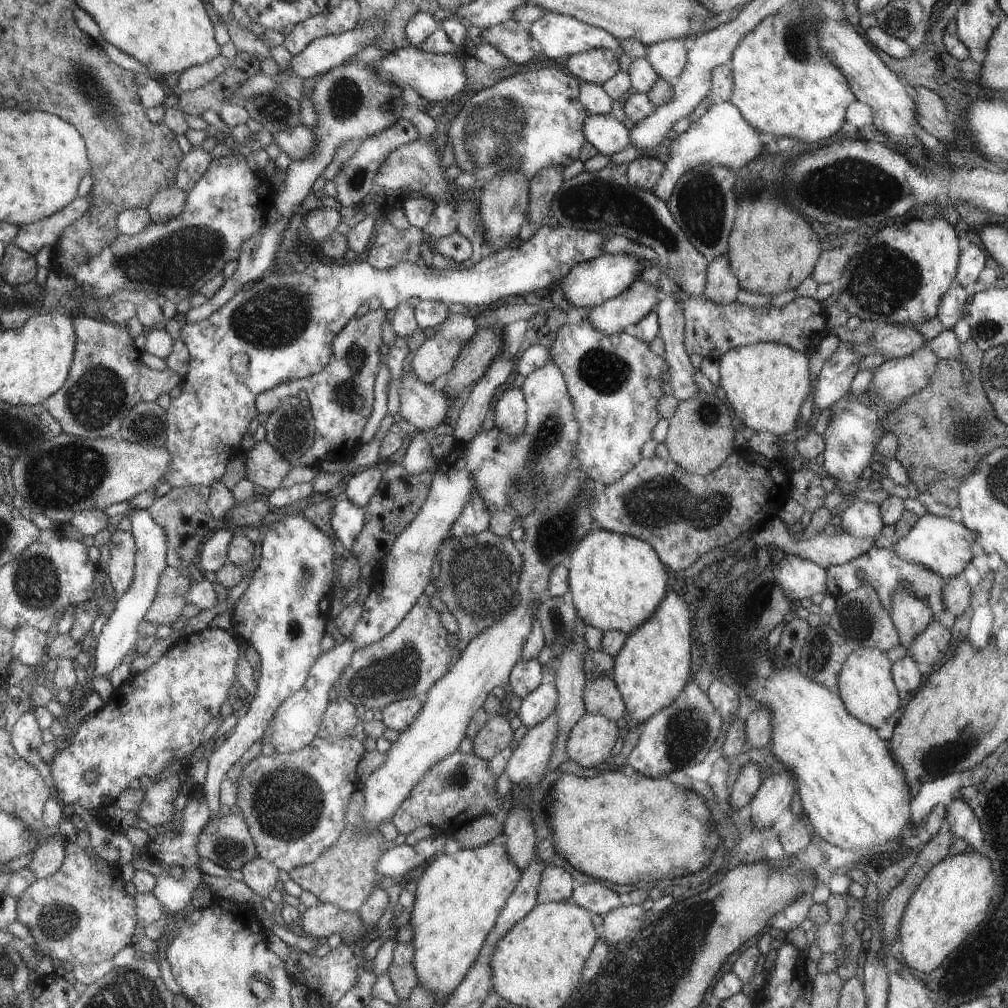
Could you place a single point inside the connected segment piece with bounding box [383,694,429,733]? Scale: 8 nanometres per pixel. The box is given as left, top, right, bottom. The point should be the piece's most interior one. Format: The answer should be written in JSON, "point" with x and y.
{"point":[400,716]}

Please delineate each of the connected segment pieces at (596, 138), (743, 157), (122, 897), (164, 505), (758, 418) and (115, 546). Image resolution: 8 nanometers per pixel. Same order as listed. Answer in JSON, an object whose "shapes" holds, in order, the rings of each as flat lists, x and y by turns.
{"shapes":[[[610,113,587,115,582,130,600,154,612,156,630,145,629,130]],[[729,100,714,103,696,122,690,123,686,131,667,145,670,153,664,155,665,169,653,188,653,193,667,204,678,179,691,168,696,165,720,165,735,171,756,158,767,139,746,122,742,113]],[[67,842,67,859,62,868,53,875,38,879,19,898,19,921,30,928,32,942,41,954,51,958,54,965,71,962,72,965,95,965,112,961,126,946,134,946,136,929,139,925,137,902,127,891,122,865,99,866,81,844]],[[208,485,172,487,169,493,158,497,149,508,156,522,169,534,170,566,186,570,202,552,205,542,223,525,223,522,214,516,209,505,212,491,213,488]],[[757,342,734,347,719,358,720,394,739,427,772,432,778,437,796,430,800,407,810,394,810,356,791,346]],[[126,525,120,527,108,545,111,548,109,578,116,594,121,598,134,582,137,569,137,538]]]}

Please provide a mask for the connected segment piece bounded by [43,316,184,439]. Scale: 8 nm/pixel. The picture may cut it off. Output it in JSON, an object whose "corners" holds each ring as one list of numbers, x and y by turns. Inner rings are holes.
{"corners":[[80,316,75,318,75,329,78,337,77,353,69,380,53,397,43,402,56,420,62,423,64,432,89,439,105,439,119,435,124,419,139,402,156,402,162,394,172,392,176,386,182,387,184,376,180,372,170,368,155,370,142,361,143,351,136,346,130,334,130,327,126,324,119,325,115,322]]}

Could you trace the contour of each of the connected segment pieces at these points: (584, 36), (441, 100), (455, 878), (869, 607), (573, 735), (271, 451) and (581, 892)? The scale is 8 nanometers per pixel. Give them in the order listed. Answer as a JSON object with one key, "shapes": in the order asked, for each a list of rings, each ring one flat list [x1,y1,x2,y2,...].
{"shapes":[[[554,11,544,13,538,20,531,24,530,34,533,38,538,40,541,46,541,54,545,57,547,62,556,60,560,56,569,57,576,53,583,53,587,50,595,48,605,48,613,50,617,57,624,52,620,46,620,42,615,36,612,36,606,30,588,23,582,22,570,15,563,15,555,13]],[[410,46,389,53,387,57,378,60,375,66,386,81,394,82,404,89,411,86,428,101,440,106,448,104,456,94,464,92,466,86,469,85,464,62,460,58,456,58,454,53,436,54,420,47]],[[491,842,475,849,461,848,453,854,444,852,424,872,411,920,415,934,412,942,419,985,434,993,438,1007,469,976,485,938,517,888,521,874,507,854,505,844]],[[869,584,835,599,836,607,830,615,829,625,843,638,846,648,852,652,858,647,874,647,887,652,900,642,898,631,889,615,889,610,881,603,874,588]],[[585,712,567,734,567,758,587,769,602,764,618,740,619,730,609,718]],[[268,440,256,442,247,451,247,477,272,492,283,486,293,466]],[[598,882,582,883,573,890,569,901,598,916,604,916,621,905,620,895]]]}

